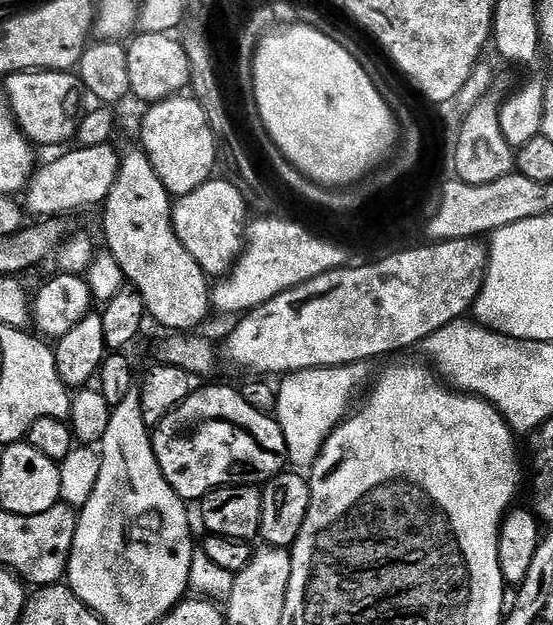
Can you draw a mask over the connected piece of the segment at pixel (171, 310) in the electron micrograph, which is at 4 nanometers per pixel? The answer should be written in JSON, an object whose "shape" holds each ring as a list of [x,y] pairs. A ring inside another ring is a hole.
{"shape":[[[137,151],[121,157],[116,182],[101,209],[105,247],[114,256],[123,277],[135,284],[149,319],[151,316],[156,323],[170,328],[166,330],[194,330],[211,315],[212,284],[174,233],[169,190],[160,182],[145,151]]]}

